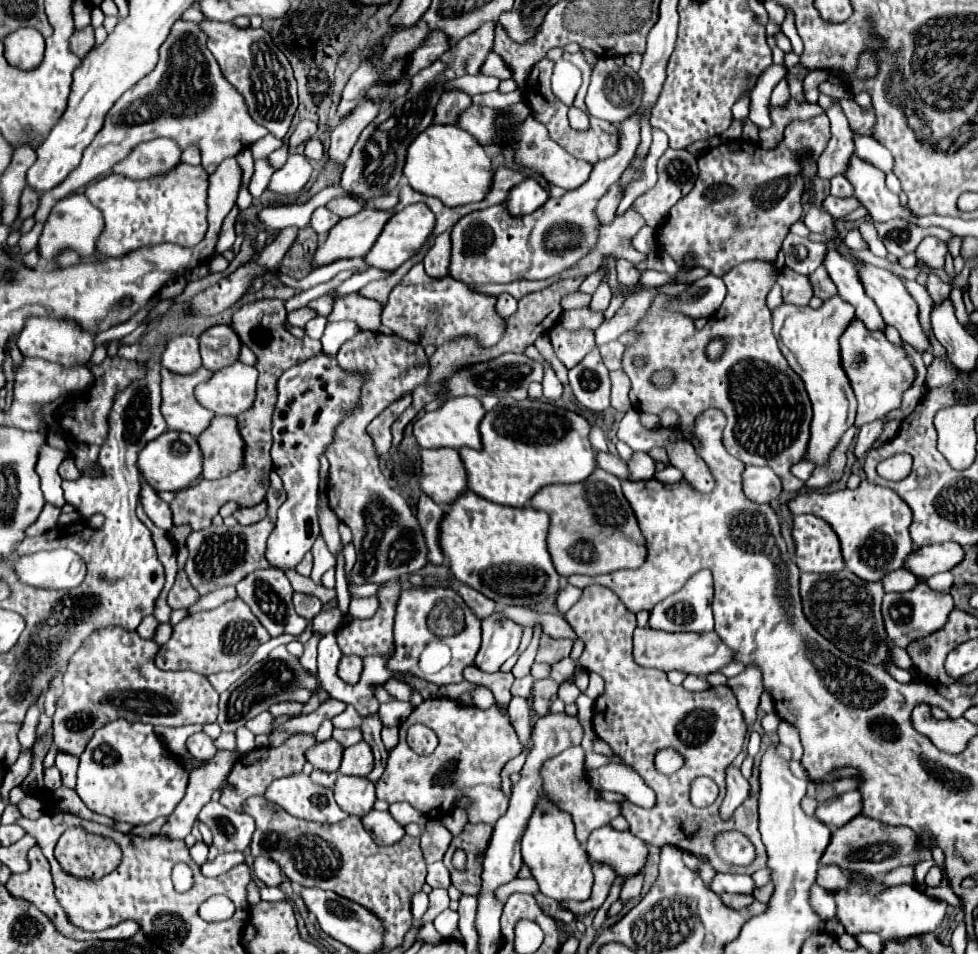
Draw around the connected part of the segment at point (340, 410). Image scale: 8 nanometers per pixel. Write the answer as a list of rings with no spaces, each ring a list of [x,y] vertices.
[[[318,354],[316,358],[286,370],[278,382],[278,402],[272,414],[272,462],[276,474],[284,482],[288,500],[278,510],[278,520],[266,546],[266,560],[276,570],[286,572],[296,568],[320,534],[316,516],[318,456],[332,442],[334,428],[340,424],[344,414],[356,406],[360,384],[360,378],[344,372],[336,360],[326,354]]]

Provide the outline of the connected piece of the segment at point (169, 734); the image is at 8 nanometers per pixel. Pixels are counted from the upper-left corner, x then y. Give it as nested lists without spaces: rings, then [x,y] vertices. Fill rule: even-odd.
[[[194,724],[194,726],[180,726],[180,728],[164,728],[164,726],[156,726],[154,728],[158,732],[158,736],[164,740],[164,744],[174,752],[176,756],[188,756],[186,741],[190,734],[200,732],[202,726]]]

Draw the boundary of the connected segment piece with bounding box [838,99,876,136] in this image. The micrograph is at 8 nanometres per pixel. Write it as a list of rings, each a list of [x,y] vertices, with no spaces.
[[[840,99],[840,106],[844,111],[852,132],[862,134],[862,136],[872,136],[874,134],[874,108],[862,110],[858,104],[852,100]]]

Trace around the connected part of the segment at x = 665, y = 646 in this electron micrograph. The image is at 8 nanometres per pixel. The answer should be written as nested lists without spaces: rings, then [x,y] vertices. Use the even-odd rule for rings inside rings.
[[[650,626],[634,630],[634,660],[646,668],[658,668],[664,672],[682,670],[686,674],[708,676],[718,668],[732,662],[730,650],[722,644],[722,640],[710,634],[672,634],[672,632],[658,632]]]

